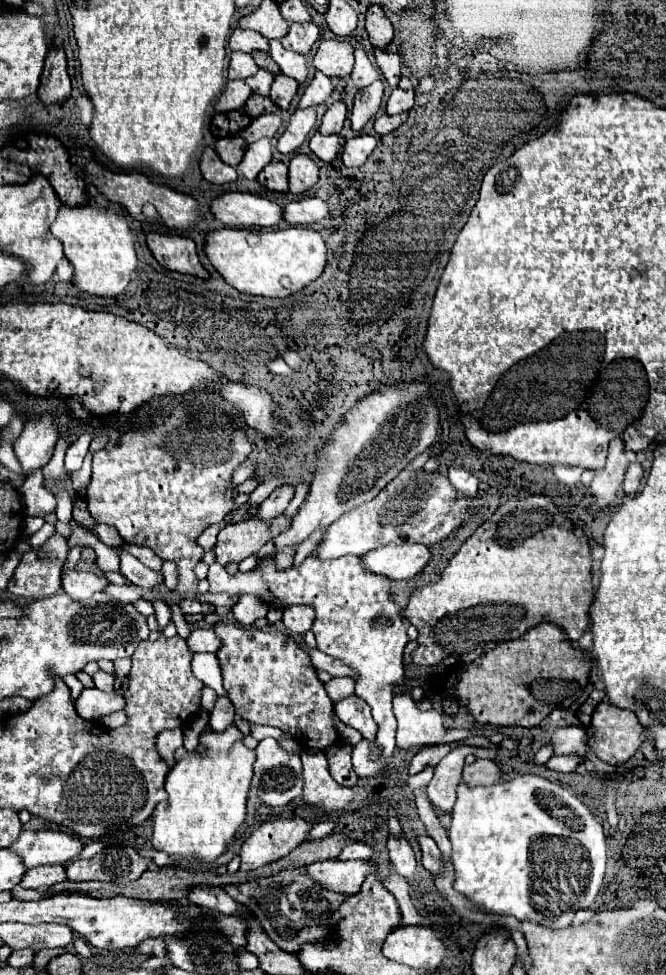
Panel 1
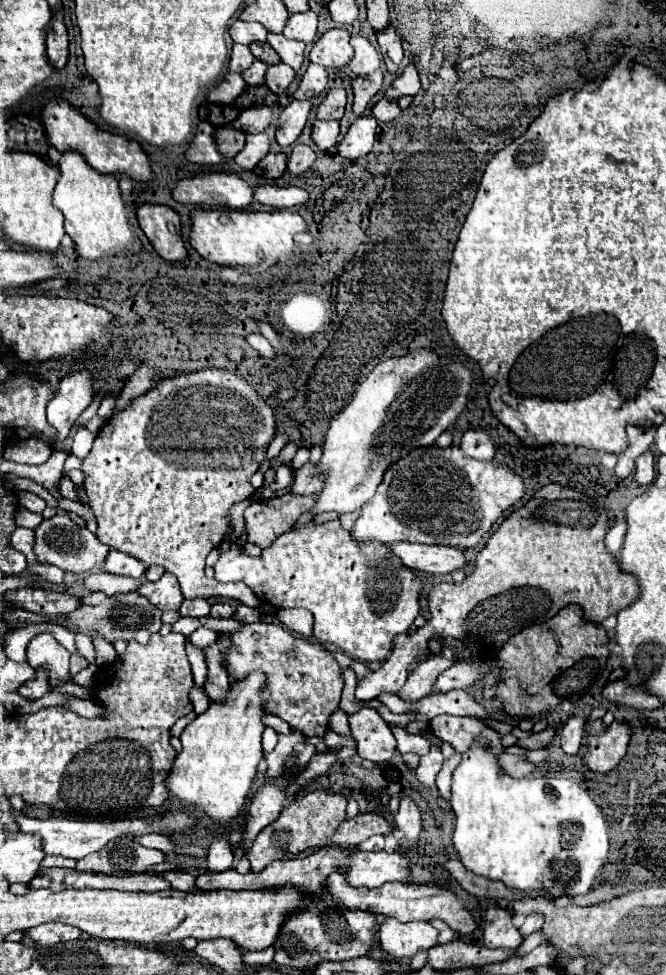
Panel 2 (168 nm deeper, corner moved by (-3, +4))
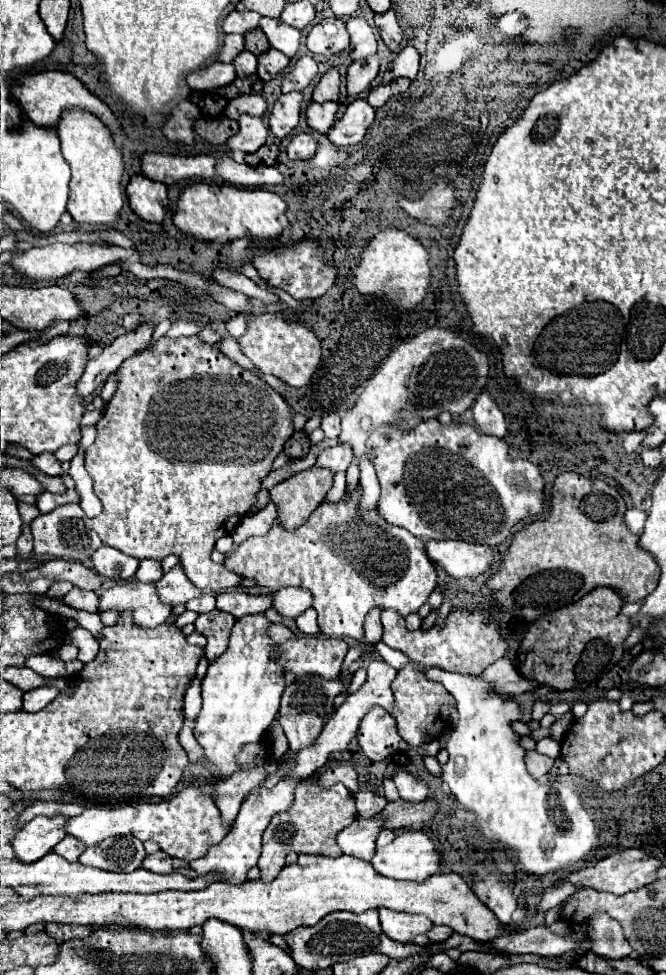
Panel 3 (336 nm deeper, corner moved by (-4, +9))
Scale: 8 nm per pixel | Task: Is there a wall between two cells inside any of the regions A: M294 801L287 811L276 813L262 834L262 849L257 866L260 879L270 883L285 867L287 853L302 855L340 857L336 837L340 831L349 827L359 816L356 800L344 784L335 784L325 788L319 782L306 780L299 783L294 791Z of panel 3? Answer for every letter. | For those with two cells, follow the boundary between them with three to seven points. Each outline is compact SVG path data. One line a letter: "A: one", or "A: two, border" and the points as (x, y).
A: one

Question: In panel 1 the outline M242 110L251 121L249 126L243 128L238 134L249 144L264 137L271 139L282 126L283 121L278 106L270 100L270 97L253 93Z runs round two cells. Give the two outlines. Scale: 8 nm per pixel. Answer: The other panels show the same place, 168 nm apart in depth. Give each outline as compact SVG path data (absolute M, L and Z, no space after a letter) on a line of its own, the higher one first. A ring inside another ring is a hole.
M255 93L251 94L242 110L251 119L257 118L258 116L261 116L261 114L280 112L278 106L270 100L270 97L259 96Z
M279 113L261 114L261 116L251 119L249 126L243 128L238 134L244 138L245 142L252 144L260 138L274 137L282 123Z

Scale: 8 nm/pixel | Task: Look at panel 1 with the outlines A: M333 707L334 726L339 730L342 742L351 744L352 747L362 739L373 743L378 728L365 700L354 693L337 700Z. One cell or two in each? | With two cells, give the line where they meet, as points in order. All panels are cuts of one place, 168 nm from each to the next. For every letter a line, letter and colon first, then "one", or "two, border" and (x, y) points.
A: two, border (335, 717), (354, 728), (363, 738)

